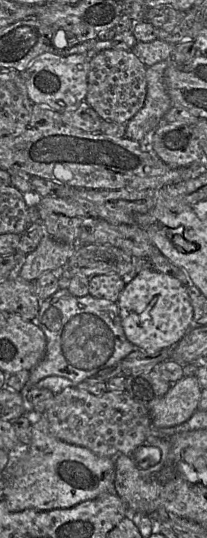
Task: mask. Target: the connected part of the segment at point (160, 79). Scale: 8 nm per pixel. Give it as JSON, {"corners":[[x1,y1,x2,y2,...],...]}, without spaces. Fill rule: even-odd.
{"corners":[[168,60,146,69,147,93,143,107,126,123,125,136,141,141,163,122,164,114,171,107,171,99,165,87,165,70]]}

